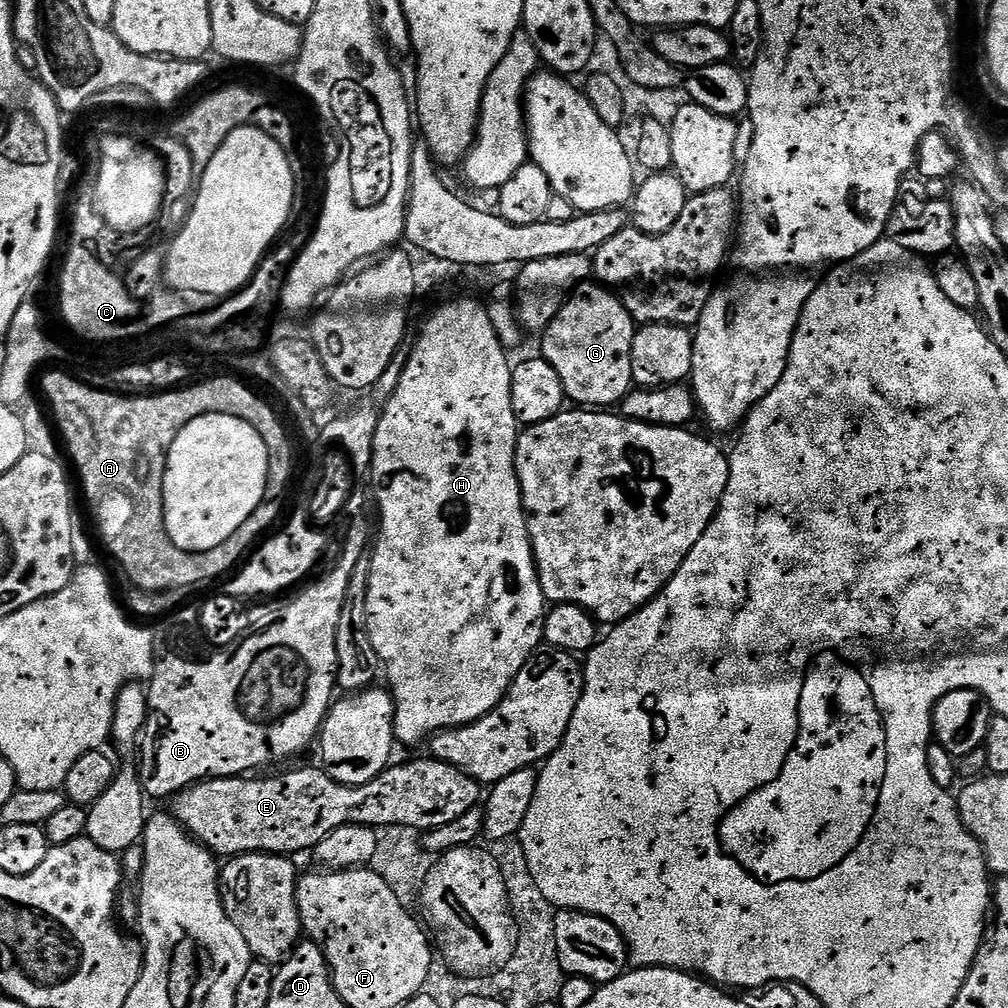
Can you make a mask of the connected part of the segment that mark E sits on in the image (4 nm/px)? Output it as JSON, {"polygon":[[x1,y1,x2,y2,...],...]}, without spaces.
{"polygon":[[427,759,412,760,409,764,393,763,391,766,385,768,383,774,378,778,374,778,370,782,359,784,353,788,349,784,334,782,334,778,330,778,330,774,320,766,315,766,316,768,296,768,293,772,284,772,281,776,268,776,265,780,248,780,252,778,241,778,239,776,222,776,210,780,201,780,199,784,192,785,191,788,179,793,175,797,176,810,174,809,174,817,188,835,194,837,199,844,204,845,209,852,215,854,217,857,231,858,233,856,244,856,247,852,266,852,274,856,288,856,289,854,293,854,292,852,304,852,307,848,308,851,314,850,332,831,338,830,339,827,344,827,347,824,360,824,362,827,373,829,397,824,402,827,427,830,429,828,437,828,438,826,446,826,446,822,454,822,454,818,462,818,462,814,466,814,466,810,475,808,481,803,480,792,482,792,482,786,473,776,466,775,461,768,456,768,453,764,446,763,445,760]]}

